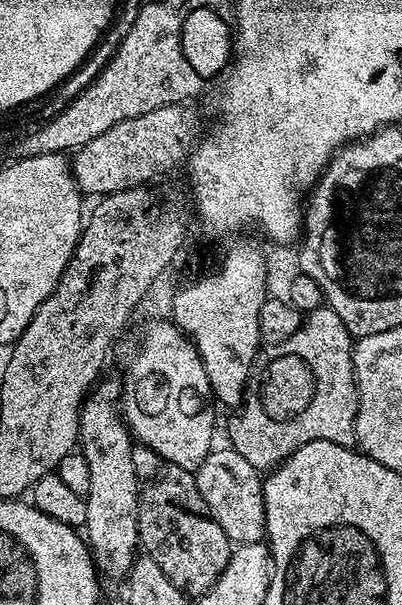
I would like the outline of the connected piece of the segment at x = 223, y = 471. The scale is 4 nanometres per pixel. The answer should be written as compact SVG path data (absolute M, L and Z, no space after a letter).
M224 445L221 451L213 449L194 474L196 488L204 502L203 510L222 525L222 533L226 533L233 545L259 543L265 538L264 479L242 453L233 451L228 445Z

